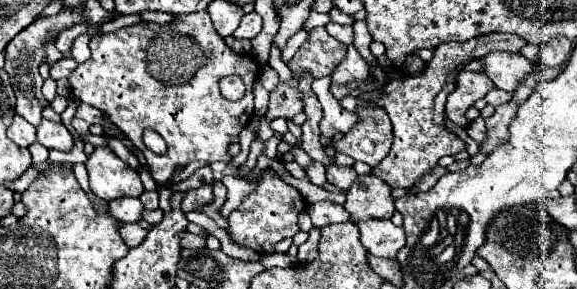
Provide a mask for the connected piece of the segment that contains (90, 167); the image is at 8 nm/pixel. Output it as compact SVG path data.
M95 147L85 167L89 173L91 191L105 201L119 197L139 197L143 193L139 175L109 147Z

